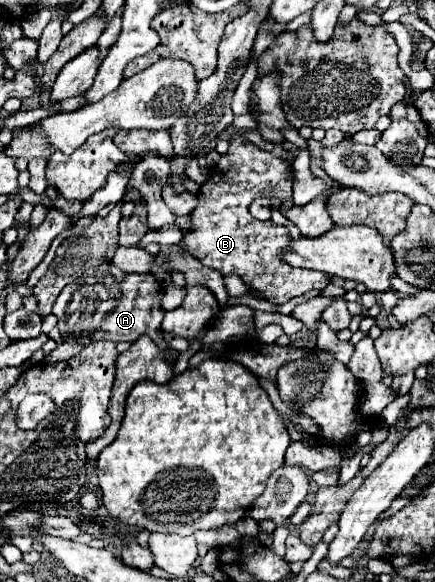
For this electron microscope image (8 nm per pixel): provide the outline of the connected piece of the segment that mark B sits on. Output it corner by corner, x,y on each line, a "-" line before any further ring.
235,137
229,145
229,153
221,155
219,169
211,173
211,179
197,193
197,207
191,213
191,227
181,239
181,245
203,265
217,269
219,273
235,273
249,289
255,289
263,299
283,305
285,301
305,295
307,291
323,291
331,277
310,269
295,269
281,261
281,253
289,249
291,235
285,226
271,221
257,221
249,213
249,205
257,197
291,197
289,179
285,179
285,163
273,153
257,149
247,139

